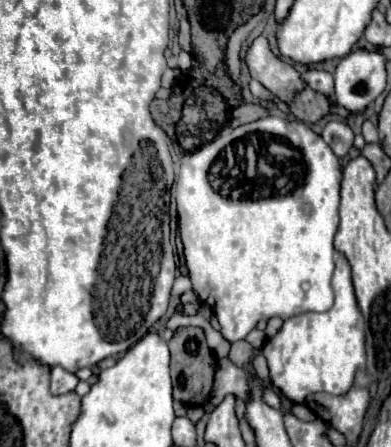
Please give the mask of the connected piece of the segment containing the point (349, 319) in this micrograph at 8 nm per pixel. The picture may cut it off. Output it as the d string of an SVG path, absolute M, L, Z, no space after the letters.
M337 254L333 274L335 304L327 312L305 312L287 318L281 330L263 346L263 356L269 364L273 386L299 404L313 392L329 392L343 396L355 382L357 370L365 368L365 322L357 308L357 298L351 282L351 266L345 256Z

